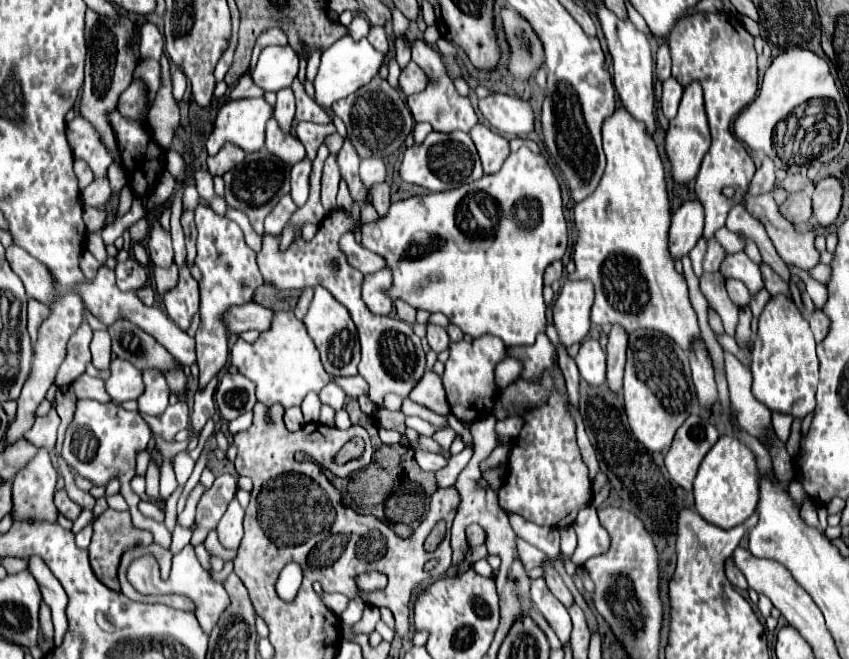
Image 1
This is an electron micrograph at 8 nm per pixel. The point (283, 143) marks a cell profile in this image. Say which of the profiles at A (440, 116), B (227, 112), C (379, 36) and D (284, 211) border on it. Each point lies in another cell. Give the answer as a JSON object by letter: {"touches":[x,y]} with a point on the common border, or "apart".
{"A":"apart","B":{"touches":[264,132]},"C":"apart","D":"apart"}

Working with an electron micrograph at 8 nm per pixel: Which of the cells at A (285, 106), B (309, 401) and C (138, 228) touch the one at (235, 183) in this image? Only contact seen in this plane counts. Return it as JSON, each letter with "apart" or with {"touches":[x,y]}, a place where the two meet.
{"A":"apart","B":"apart","C":"apart"}

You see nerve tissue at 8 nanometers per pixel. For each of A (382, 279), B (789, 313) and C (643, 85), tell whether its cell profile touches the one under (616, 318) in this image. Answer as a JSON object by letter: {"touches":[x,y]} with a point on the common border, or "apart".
{"A":"apart","B":"apart","C":{"touches":[638,120]}}

